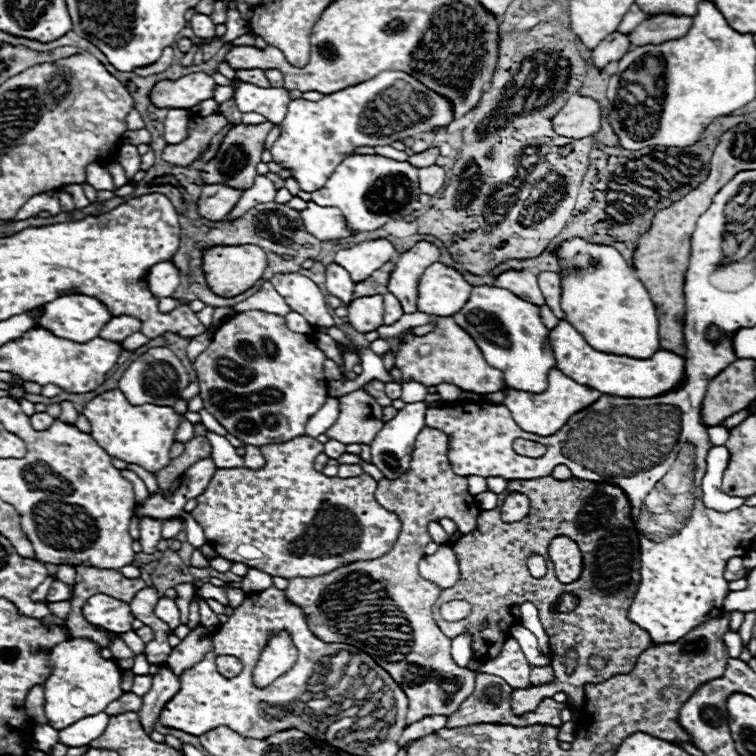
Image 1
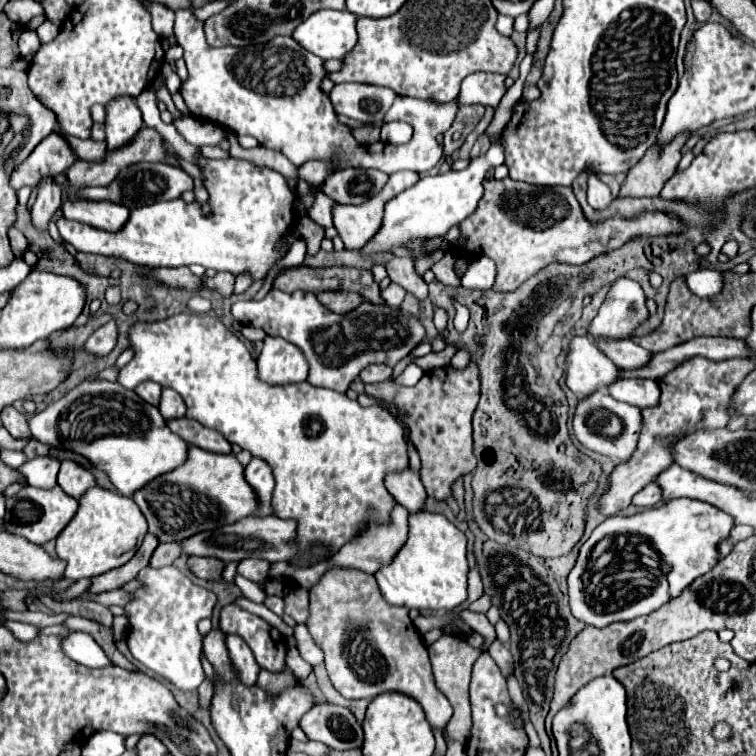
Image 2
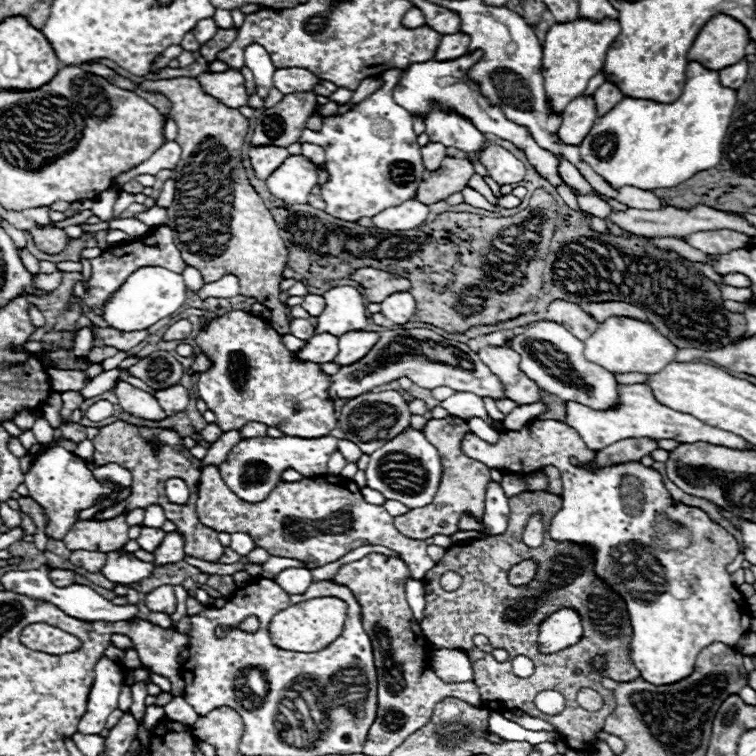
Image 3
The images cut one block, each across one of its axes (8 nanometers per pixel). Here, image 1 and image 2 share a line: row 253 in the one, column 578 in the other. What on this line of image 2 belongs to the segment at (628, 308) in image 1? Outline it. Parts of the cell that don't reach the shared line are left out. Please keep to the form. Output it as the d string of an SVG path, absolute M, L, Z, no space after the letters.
M676 498L660 506L644 508L642 512L632 516L616 514L606 518L582 544L576 566L568 576L568 596L572 614L578 620L584 620L586 624L592 624L596 628L650 614L652 610L666 604L670 598L680 596L688 584L692 584L698 576L710 572L716 566L716 546L724 538L728 538L732 526L732 516L720 512L720 508L712 508L712 504L688 498Z

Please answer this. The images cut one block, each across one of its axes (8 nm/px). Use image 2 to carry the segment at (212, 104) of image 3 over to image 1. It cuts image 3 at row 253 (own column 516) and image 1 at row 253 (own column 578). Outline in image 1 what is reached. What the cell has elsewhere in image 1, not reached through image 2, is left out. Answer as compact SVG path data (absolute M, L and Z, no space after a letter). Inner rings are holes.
M248 244L248 246L216 246L216 248L208 248L204 252L202 270L204 270L206 282L208 282L208 286L210 286L210 290L214 294L224 296L224 298L232 298L232 296L238 296L244 290L252 288L262 278L266 266L268 266L268 260L266 260L264 250L254 246L254 244ZM230 290L238 290L238 292L230 292Z

